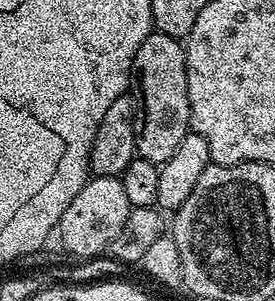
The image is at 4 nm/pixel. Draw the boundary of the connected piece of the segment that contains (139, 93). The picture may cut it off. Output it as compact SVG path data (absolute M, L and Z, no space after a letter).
M152 30L141 42L141 50L131 58L135 97L135 151L142 159L164 164L191 127L187 89L187 53L178 39Z

